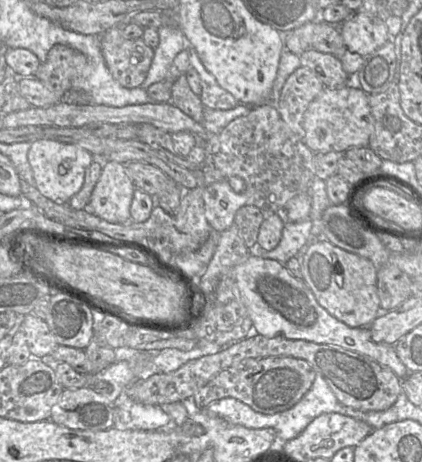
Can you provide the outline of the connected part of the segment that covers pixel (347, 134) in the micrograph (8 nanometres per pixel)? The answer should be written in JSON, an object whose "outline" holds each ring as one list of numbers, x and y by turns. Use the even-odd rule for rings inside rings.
{"outline":[[356,82,324,90,310,103,303,120,304,144,314,153,336,152,341,155,356,147,368,147,373,132,373,117,368,95]]}

